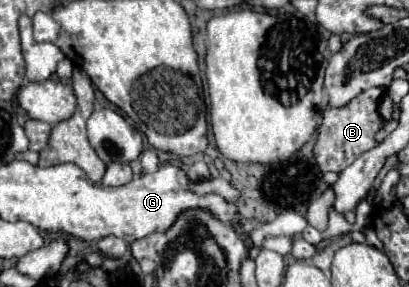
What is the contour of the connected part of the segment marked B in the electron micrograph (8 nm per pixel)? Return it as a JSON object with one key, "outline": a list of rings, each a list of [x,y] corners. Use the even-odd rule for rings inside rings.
{"outline":[[[372,87],[366,93],[357,95],[356,99],[352,99],[346,107],[340,107],[340,109],[326,107],[324,109],[322,125],[318,129],[318,141],[314,145],[314,155],[316,155],[316,161],[322,173],[326,171],[340,173],[348,165],[352,165],[354,159],[360,157],[364,151],[370,151],[376,147],[374,135],[382,127],[382,117],[378,113],[378,99],[382,97],[382,93],[384,91],[380,87]]]}

